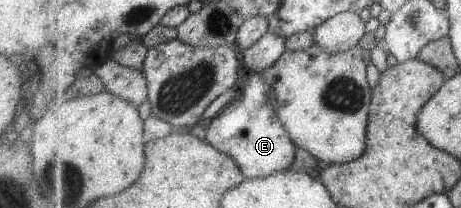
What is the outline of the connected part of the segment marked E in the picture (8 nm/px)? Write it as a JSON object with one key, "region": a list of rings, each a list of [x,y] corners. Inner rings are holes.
{"region":[[[261,73],[250,75],[238,96],[225,106],[209,124],[206,138],[222,152],[230,153],[248,179],[267,177],[291,168],[297,155],[297,144],[278,116],[273,88]]]}

